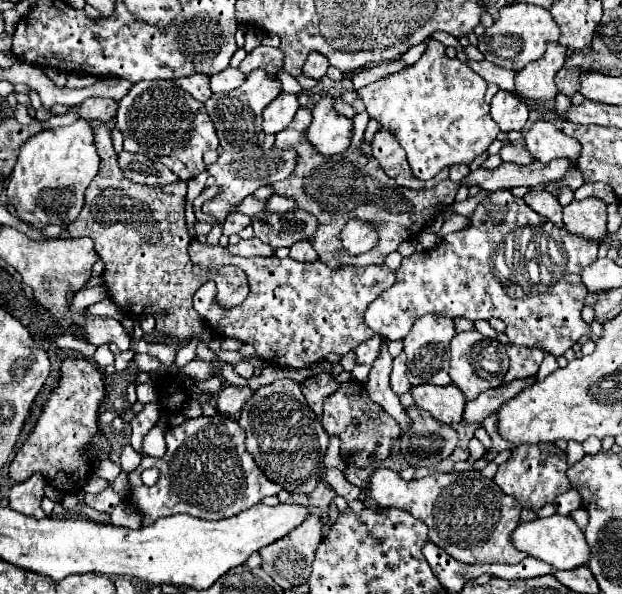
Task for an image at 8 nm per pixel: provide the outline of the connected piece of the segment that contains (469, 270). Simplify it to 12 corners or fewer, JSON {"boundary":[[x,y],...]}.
{"boundary":[[509,189],[405,257],[365,325],[491,319],[563,355],[597,245]]}

